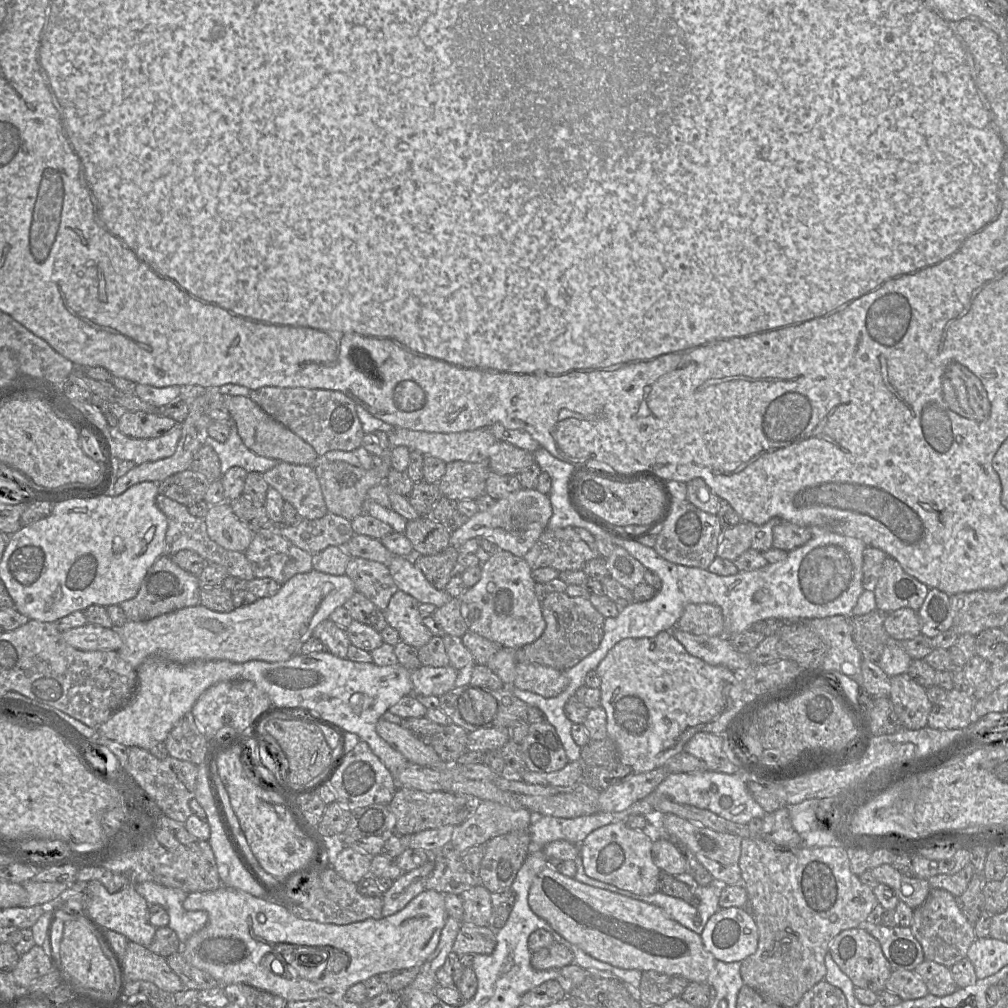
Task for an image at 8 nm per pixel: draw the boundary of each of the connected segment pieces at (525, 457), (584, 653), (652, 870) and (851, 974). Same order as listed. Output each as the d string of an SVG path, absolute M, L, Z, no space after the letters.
M499 442L486 464L490 472L499 475L518 475L536 463L533 453L510 443Z
M551 592L541 603L546 627L534 642L515 650L517 663L532 663L566 671L595 652L604 637L605 617L589 598L571 597L566 592Z
M617 822L591 832L579 847L585 873L590 878L636 895L652 895L658 891L661 873L652 859L652 845L645 832L631 829L625 822Z
M852 928L840 932L831 941L829 953L855 987L868 989L875 993L885 990L886 982L893 970L883 954L879 941L863 928Z

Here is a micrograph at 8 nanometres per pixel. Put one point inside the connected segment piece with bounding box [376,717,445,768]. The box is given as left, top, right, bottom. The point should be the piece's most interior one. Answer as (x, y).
(404, 741)

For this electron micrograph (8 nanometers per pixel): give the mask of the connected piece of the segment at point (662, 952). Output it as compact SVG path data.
M545 867L534 879L528 903L531 910L545 920L558 934L594 959L611 966L626 969L656 971L681 976L689 982L706 982L716 958L708 952L701 936L673 920L662 908L607 890L585 885Z

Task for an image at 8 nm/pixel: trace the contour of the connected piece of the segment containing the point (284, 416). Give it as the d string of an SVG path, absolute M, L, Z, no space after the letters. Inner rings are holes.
M262 387L249 396L273 419L310 444L319 457L332 450L355 451L365 432L352 399L339 391L304 387Z

